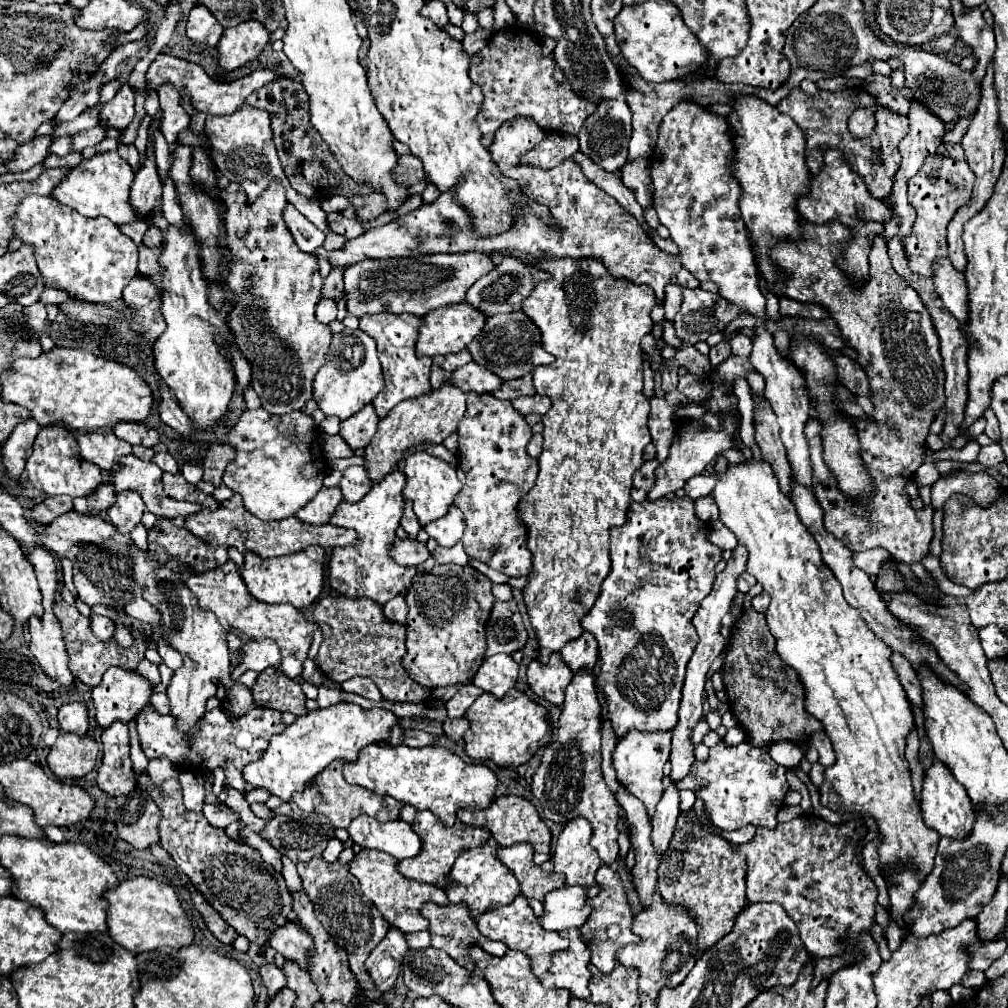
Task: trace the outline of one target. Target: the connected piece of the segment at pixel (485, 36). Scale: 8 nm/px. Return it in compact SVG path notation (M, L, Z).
M479 27L474 33L465 34L461 42L462 47L464 51L470 55L469 57L471 57L488 44L491 35L491 32Z

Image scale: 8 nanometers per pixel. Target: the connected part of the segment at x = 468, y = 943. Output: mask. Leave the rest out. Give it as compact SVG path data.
M426 902L420 910L430 920L432 946L448 952L454 962L462 968L466 964L466 956L470 956L470 948L478 944L478 926L476 918L470 916L466 904L446 904L438 906L434 902Z

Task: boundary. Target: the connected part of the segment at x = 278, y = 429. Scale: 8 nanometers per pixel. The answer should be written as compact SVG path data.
M264 408L246 410L224 436L224 442L236 450L236 458L226 466L222 482L238 492L244 498L246 510L260 520L294 516L318 494L328 472L318 448L318 436L320 430L316 430L314 418L302 410L284 416L270 414Z

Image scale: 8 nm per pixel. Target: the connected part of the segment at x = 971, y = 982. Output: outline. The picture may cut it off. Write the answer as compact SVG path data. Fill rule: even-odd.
M968 970L966 972L966 978L962 978L962 986L968 986L968 988L980 988L982 984L986 982L986 974L982 970Z

